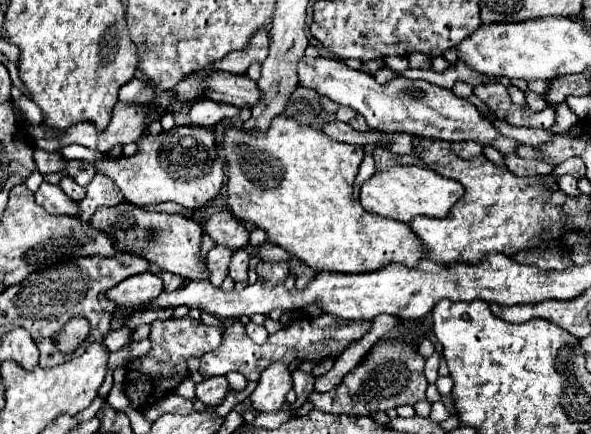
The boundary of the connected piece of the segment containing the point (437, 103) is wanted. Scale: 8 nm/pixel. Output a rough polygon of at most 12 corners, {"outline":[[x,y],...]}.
{"outline":[[303,56],[299,86],[351,106],[379,132],[473,140],[517,154],[451,90],[381,86],[339,60]]}

